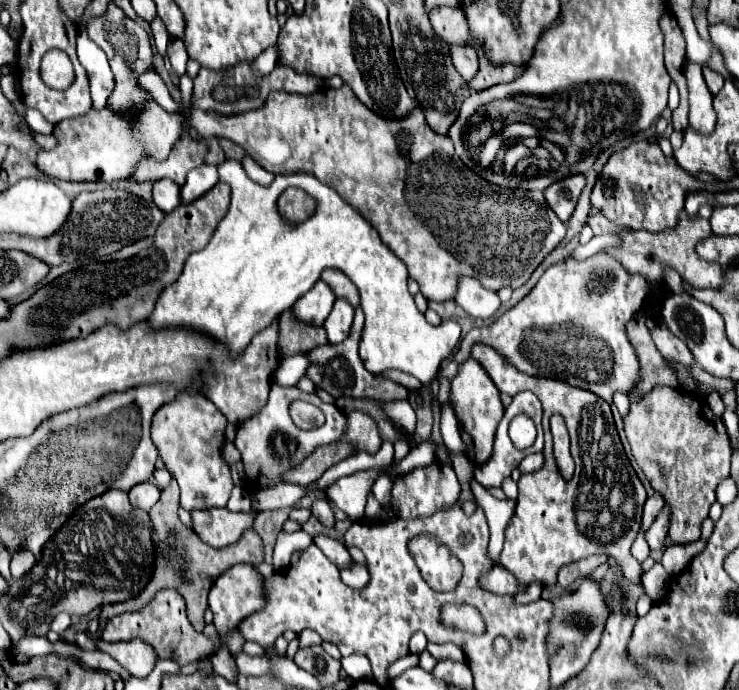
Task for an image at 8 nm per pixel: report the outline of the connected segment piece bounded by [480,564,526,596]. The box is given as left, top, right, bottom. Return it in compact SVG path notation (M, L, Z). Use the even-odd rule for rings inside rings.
M494 566L488 574L480 576L480 586L492 594L500 594L500 596L508 596L508 594L516 594L526 590L524 586L520 586L516 582L516 578L504 568L504 566Z

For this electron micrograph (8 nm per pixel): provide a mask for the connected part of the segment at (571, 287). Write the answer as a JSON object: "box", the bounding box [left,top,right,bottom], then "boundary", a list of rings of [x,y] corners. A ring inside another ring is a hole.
{"box":[442,252,652,404],"boundary":[[[606,252],[586,260],[566,258],[552,264],[532,292],[514,308],[504,312],[494,324],[472,328],[454,356],[442,370],[452,378],[462,360],[468,360],[474,344],[486,344],[498,350],[512,366],[530,376],[546,376],[568,382],[570,386],[594,392],[612,404],[614,392],[630,392],[638,380],[640,366],[636,352],[626,338],[626,322],[642,306],[652,284],[640,276],[626,272]]]}

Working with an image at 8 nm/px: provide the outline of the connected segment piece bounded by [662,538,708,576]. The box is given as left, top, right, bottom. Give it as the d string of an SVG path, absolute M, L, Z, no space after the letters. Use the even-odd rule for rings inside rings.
M700 538L698 542L692 542L692 544L672 544L664 550L664 558L662 558L662 566L664 570L670 574L670 576L676 576L680 574L688 564L690 560L700 554L704 550L708 540Z

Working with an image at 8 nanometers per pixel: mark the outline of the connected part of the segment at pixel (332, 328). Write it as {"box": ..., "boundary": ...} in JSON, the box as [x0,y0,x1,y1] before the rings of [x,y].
{"box":[324,300,354,344],"boundary":[[[336,300],[330,316],[324,322],[324,326],[328,330],[328,342],[330,344],[344,342],[344,338],[350,334],[352,318],[354,318],[352,306],[346,300]]]}

